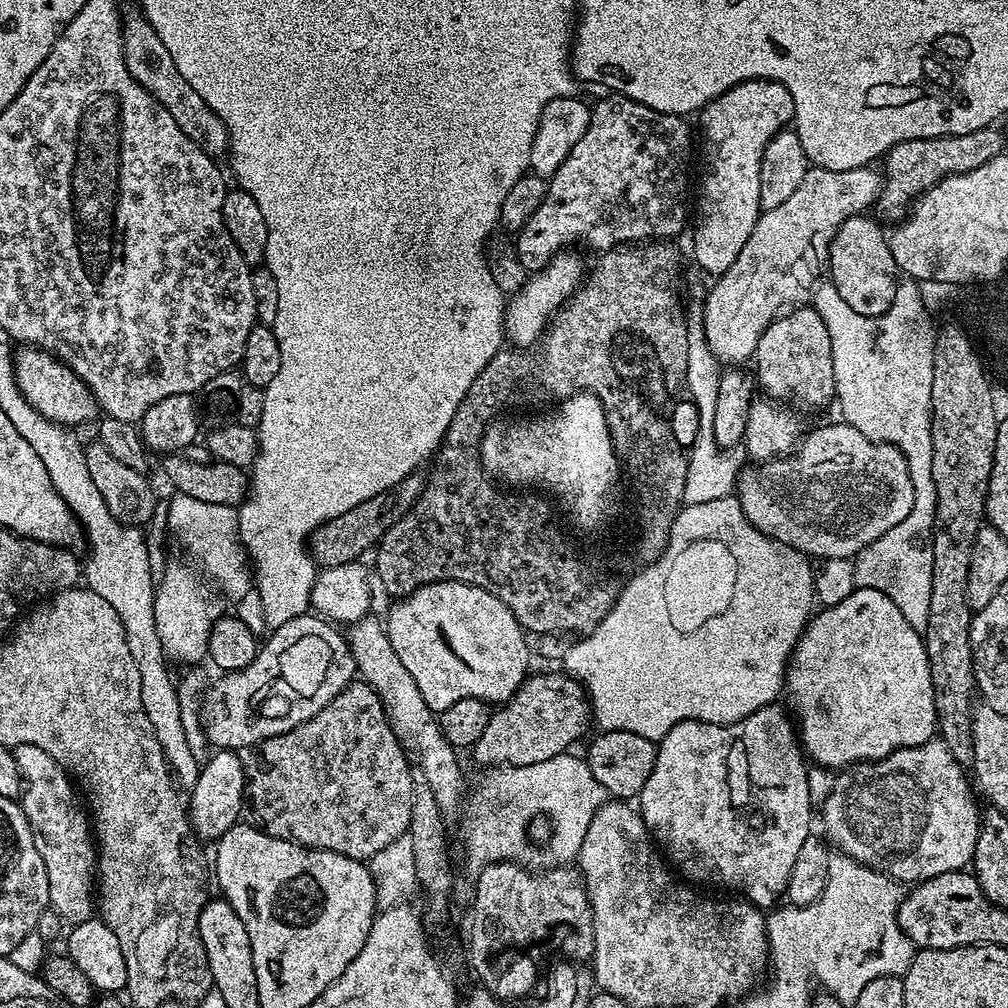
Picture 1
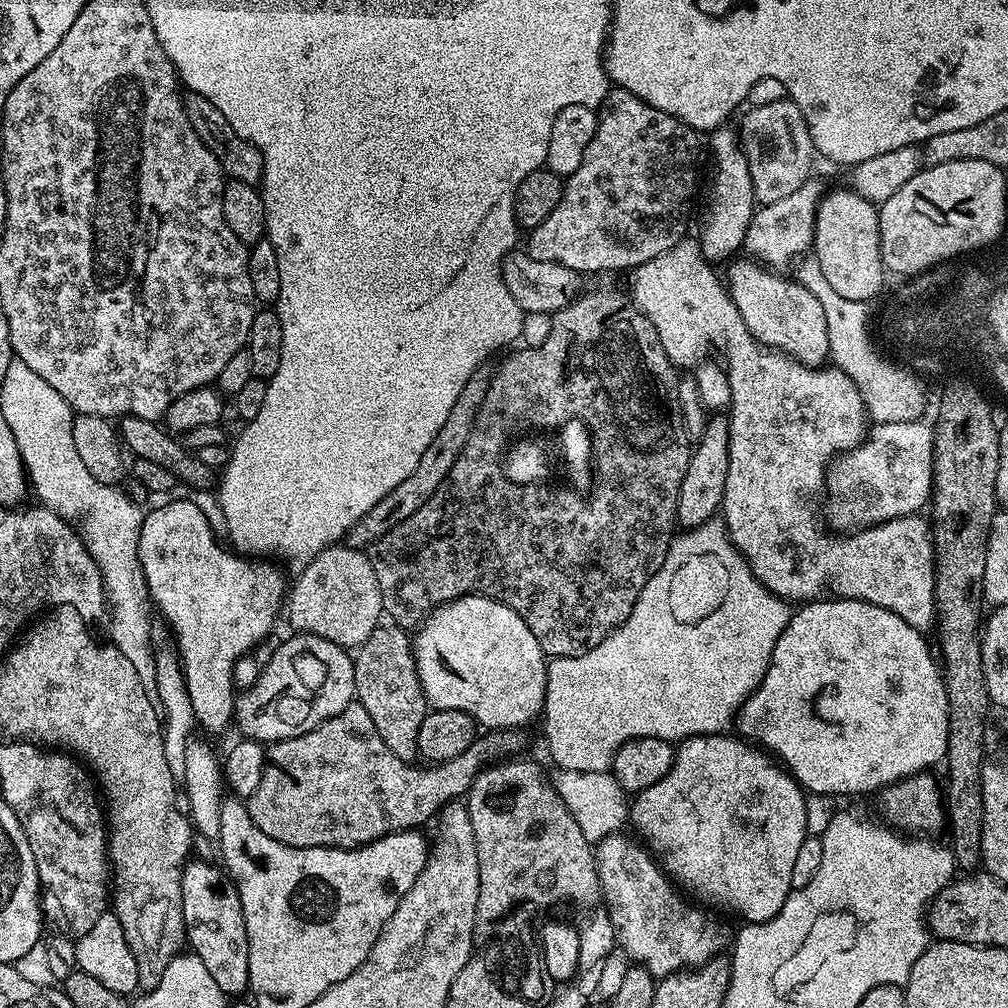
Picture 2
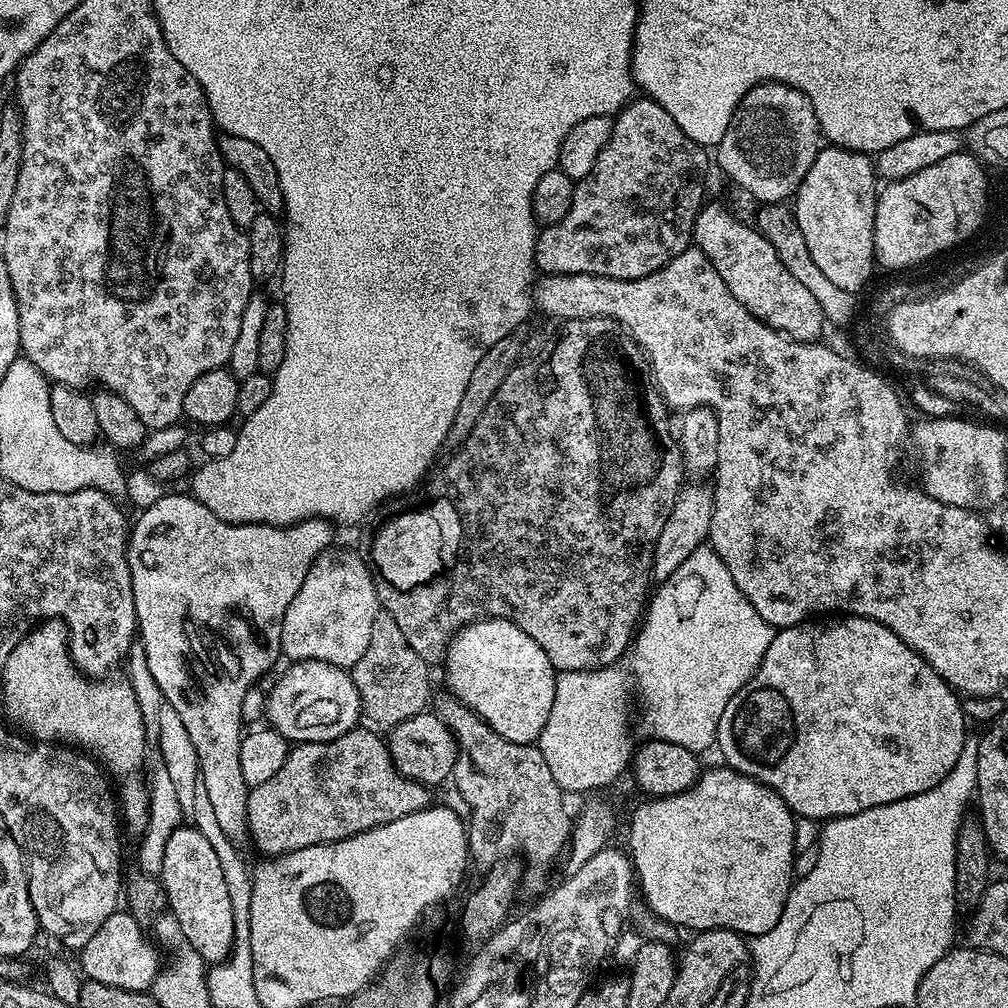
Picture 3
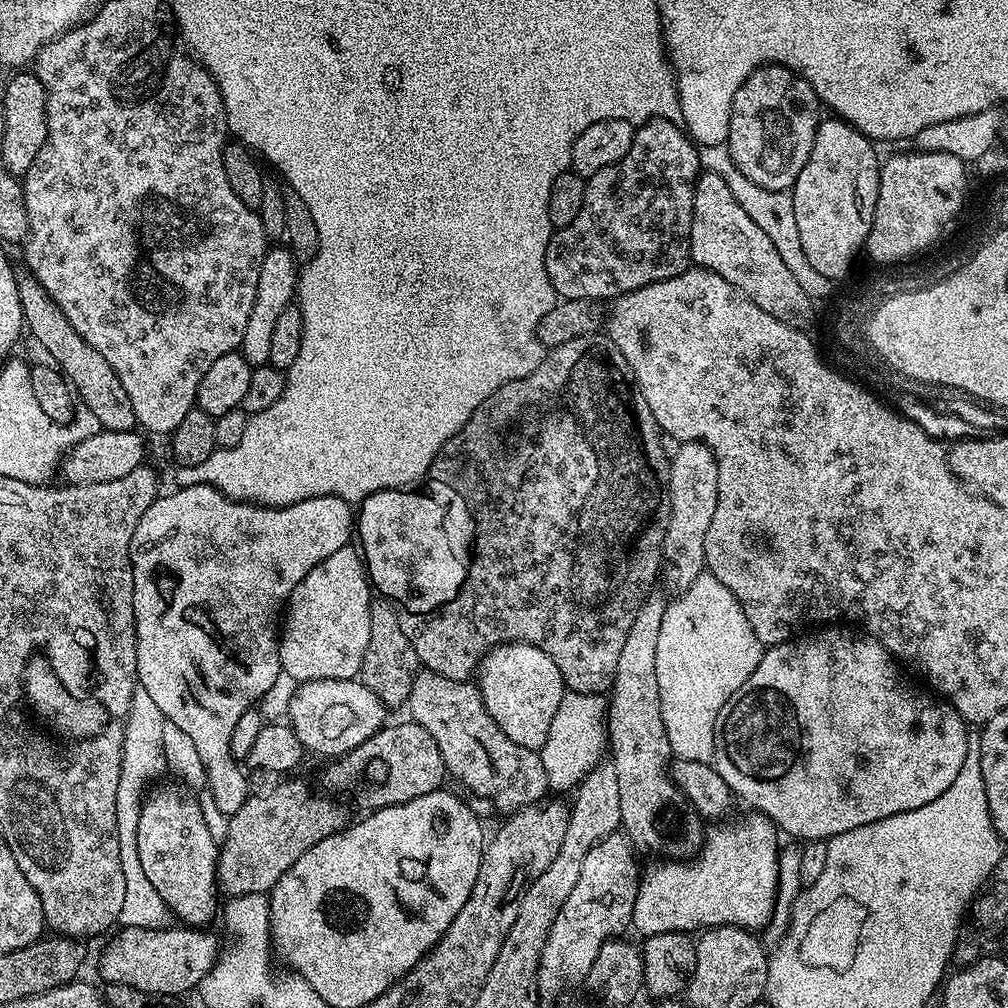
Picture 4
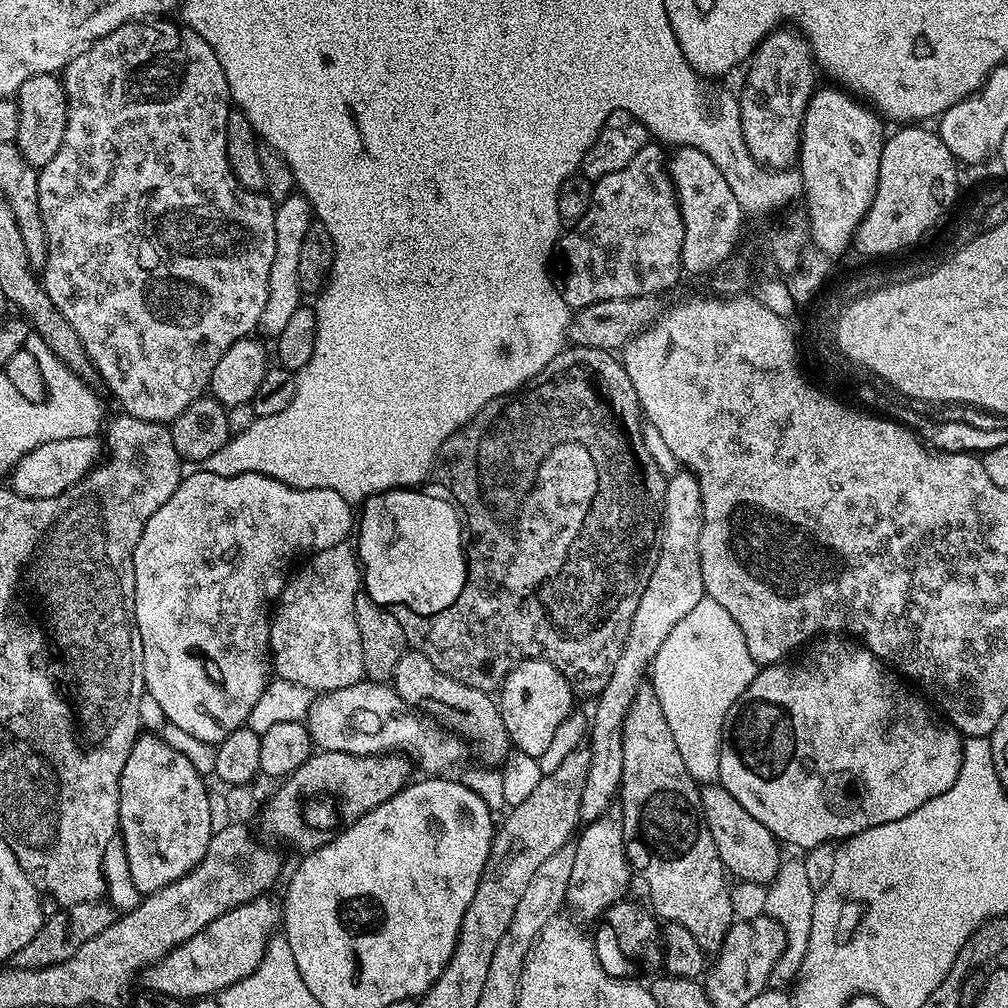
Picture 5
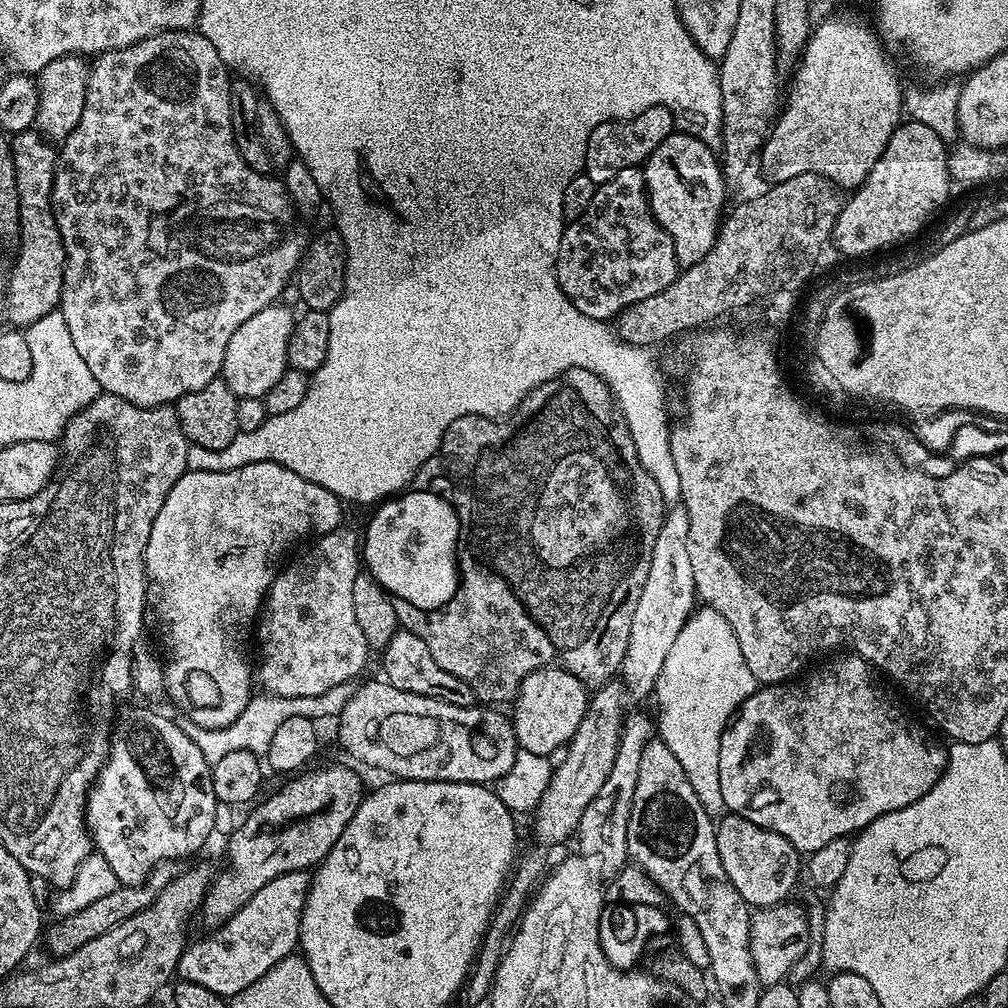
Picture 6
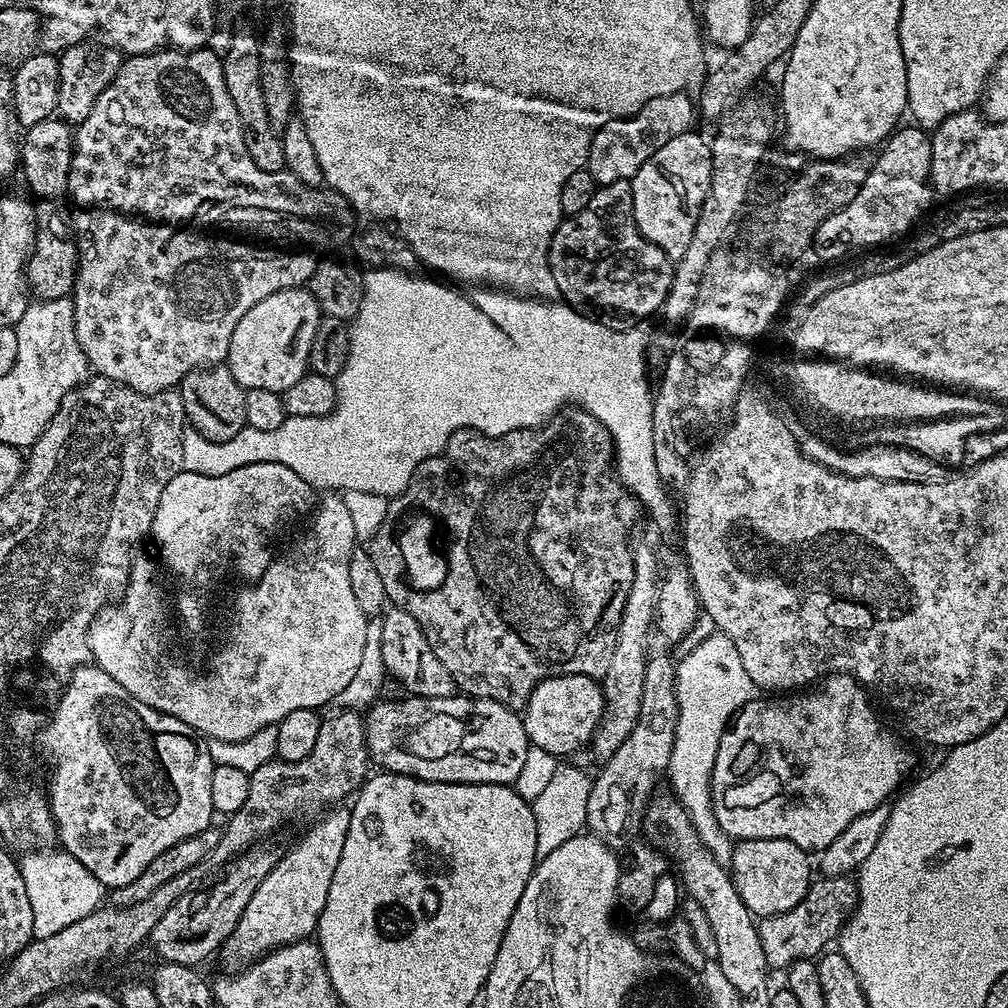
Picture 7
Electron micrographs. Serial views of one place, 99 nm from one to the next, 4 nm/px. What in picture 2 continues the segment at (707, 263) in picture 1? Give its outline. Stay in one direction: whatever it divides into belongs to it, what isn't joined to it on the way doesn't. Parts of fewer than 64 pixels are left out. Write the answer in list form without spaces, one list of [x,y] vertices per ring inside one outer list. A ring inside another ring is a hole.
[[[721,126],[711,133],[710,140],[716,173],[712,176],[712,197],[708,200],[708,213],[704,216],[704,229],[698,235],[698,243],[709,262],[728,262],[743,249],[746,230],[758,205],[750,182],[750,166],[744,157],[743,147],[738,143],[737,133],[733,129],[731,132],[728,126]]]

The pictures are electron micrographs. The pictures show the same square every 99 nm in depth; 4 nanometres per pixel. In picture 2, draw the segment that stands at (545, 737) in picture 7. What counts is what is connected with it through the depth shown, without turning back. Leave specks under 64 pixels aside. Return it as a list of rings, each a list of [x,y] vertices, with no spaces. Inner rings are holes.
[[[479,594],[460,596],[449,604],[432,609],[416,634],[414,651],[418,678],[422,682],[424,697],[433,709],[469,712],[484,730],[516,730],[524,726],[520,724],[528,724],[543,713],[548,660],[530,626],[526,626],[520,615],[501,600],[491,600]]]

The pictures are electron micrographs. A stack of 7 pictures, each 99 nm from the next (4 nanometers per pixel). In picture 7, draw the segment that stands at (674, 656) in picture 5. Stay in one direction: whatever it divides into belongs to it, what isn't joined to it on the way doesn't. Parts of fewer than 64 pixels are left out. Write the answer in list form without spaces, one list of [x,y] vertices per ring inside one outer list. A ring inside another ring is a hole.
[[[719,630],[713,631],[713,636],[706,637],[701,644],[694,645],[676,664],[678,726],[674,730],[674,750],[670,754],[666,780],[672,783],[671,793],[690,814],[690,822],[694,822],[694,830],[698,830],[702,846],[706,846],[712,857],[727,870],[732,867],[734,841],[718,824],[718,814],[714,814],[714,762],[718,758],[722,734],[736,713],[757,696],[756,684],[750,674],[746,674],[746,666],[742,666],[734,642]]]

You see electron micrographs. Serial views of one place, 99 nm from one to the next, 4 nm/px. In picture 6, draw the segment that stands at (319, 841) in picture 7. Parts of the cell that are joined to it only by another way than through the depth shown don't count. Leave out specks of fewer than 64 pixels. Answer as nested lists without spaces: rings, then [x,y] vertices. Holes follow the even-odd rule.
[[[288,872],[274,878],[274,882],[266,882],[225,924],[185,947],[176,967],[179,979],[198,982],[198,986],[206,986],[206,990],[225,998],[253,986],[276,963],[297,951],[309,883],[308,872]]]

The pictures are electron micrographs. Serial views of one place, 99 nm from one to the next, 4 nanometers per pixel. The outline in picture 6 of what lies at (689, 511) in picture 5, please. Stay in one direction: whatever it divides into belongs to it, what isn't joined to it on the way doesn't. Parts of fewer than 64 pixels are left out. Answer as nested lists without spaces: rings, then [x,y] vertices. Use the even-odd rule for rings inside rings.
[[[672,506],[664,513],[662,530],[658,530],[658,538],[654,542],[654,554],[650,558],[650,574],[646,574],[646,586],[642,586],[642,595],[638,597],[638,606],[634,610],[634,622],[630,622],[630,642],[626,646],[626,654],[620,663],[619,675],[622,677],[624,691],[629,697],[644,700],[653,695],[658,682],[658,674],[662,674],[662,665],[666,663],[666,654],[670,654],[670,646],[674,646],[674,638],[678,638],[678,630],[682,630],[688,617],[692,615],[698,604],[696,587],[694,586],[694,570],[690,566],[690,518],[683,506]]]

